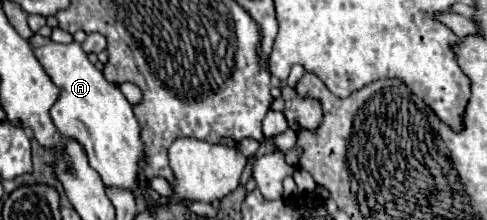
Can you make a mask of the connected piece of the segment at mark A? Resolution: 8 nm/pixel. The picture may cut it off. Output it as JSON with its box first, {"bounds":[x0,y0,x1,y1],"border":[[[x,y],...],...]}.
{"bounds":[28,34,144,192],"border":[[[32,34],[28,42],[54,86],[60,88],[58,100],[50,108],[50,118],[58,132],[84,146],[90,166],[102,176],[104,184],[134,192],[140,186],[138,174],[142,170],[140,160],[144,156],[144,144],[140,144],[140,126],[136,124],[136,116],[126,96],[90,64],[78,42],[58,44],[40,34]]]}

